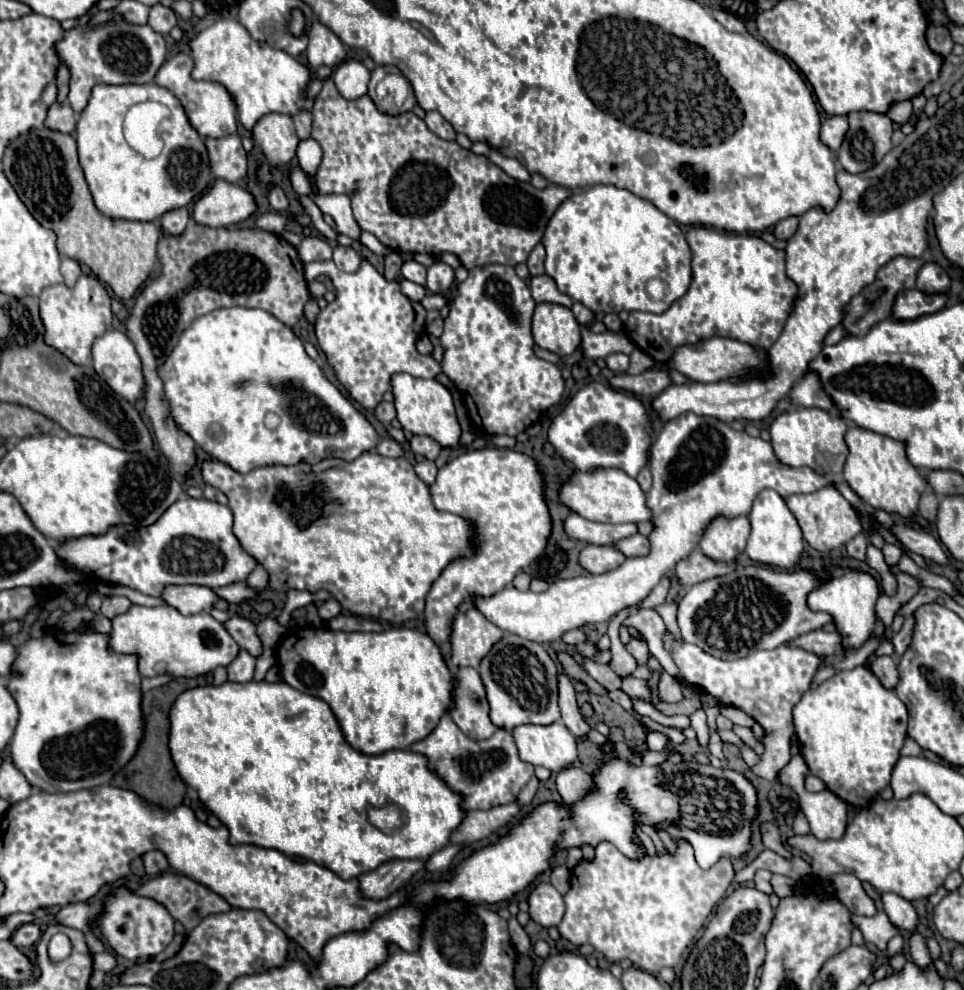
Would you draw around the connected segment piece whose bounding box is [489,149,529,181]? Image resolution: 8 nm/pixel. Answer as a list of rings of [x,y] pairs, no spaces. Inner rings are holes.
[[[491,149],[489,159],[491,159],[495,165],[499,165],[507,175],[511,175],[511,177],[515,177],[515,179],[519,179],[519,181],[529,181],[529,171],[527,171],[517,159],[505,157],[505,155],[499,153],[497,149]]]

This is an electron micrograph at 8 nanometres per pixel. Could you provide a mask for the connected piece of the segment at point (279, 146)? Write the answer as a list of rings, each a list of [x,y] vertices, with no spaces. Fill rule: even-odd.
[[[267,113],[253,127],[253,141],[261,147],[271,167],[289,165],[295,157],[299,137],[295,137],[295,125],[291,115]]]

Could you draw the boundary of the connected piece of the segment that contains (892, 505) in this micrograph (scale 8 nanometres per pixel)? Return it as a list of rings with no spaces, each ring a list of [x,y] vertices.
[[[851,427],[845,435],[845,441],[849,445],[849,455],[845,461],[843,477],[849,483],[849,487],[861,497],[861,501],[873,509],[883,509],[889,515],[913,519],[917,513],[919,497],[927,483],[907,461],[903,443],[859,427]]]

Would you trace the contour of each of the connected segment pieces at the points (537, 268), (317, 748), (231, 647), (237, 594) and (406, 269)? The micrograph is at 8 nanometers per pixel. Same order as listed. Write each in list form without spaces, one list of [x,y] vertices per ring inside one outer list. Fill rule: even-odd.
[[[535,245],[535,249],[531,251],[529,259],[527,259],[527,265],[529,265],[529,271],[531,275],[543,275],[545,269],[543,269],[543,261],[545,261],[545,249],[543,245]]]
[[[225,681],[221,685],[205,685],[205,687],[195,687],[195,689],[183,691],[175,699],[175,703],[169,711],[169,749],[171,749],[171,759],[175,761],[175,769],[179,769],[179,775],[183,777],[183,781],[187,781],[187,785],[199,793],[201,803],[229,829],[233,845],[251,843],[251,845],[259,845],[265,849],[277,849],[285,855],[299,855],[299,857],[315,861],[321,867],[331,869],[341,879],[359,877],[361,873],[367,873],[367,871],[371,871],[371,869],[375,869],[381,863],[391,861],[391,859],[429,859],[435,851],[439,851],[441,847],[445,847],[449,843],[451,831],[455,827],[459,827],[459,823],[463,821],[463,811],[459,809],[461,795],[453,793],[433,771],[427,769],[427,759],[423,755],[413,753],[409,749],[407,751],[387,751],[383,755],[363,755],[361,751],[355,751],[343,739],[339,723],[323,699],[301,693],[283,681],[279,681],[279,683],[267,683],[267,681],[233,683],[233,681]],[[387,803],[399,805],[403,809],[403,815],[407,817],[405,825],[395,833],[383,833],[381,829],[371,825],[367,819],[365,809],[369,805],[381,807]]]
[[[131,605],[129,611],[115,615],[111,619],[109,649],[113,653],[137,655],[139,673],[143,677],[155,677],[161,673],[171,673],[175,677],[205,675],[219,665],[227,667],[239,653],[239,645],[227,633],[223,623],[209,615],[209,611],[183,615],[177,609],[171,609],[171,605]]]
[[[233,583],[233,585],[227,585],[227,587],[217,589],[217,595],[219,595],[221,599],[227,599],[229,603],[241,603],[241,601],[245,601],[245,599],[255,597],[257,591],[251,589],[251,587],[247,587],[245,583]]]
[[[405,261],[401,267],[401,275],[413,283],[425,285],[425,267],[419,265],[417,261]]]

